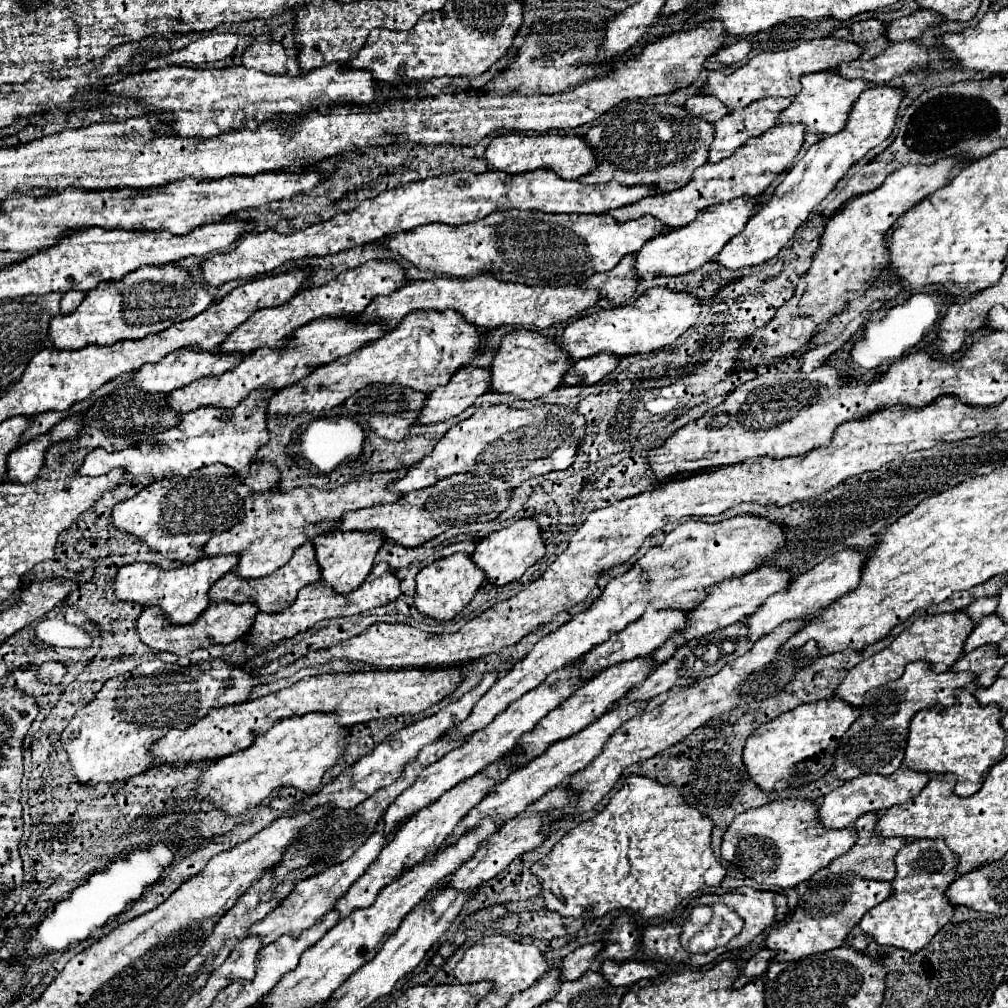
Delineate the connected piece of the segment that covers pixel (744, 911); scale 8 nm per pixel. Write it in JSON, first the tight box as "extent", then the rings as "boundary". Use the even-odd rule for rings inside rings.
{"extent":[699,888,777,966],"boundary":[[[737,888],[729,894],[725,894],[725,904],[731,906],[743,920],[745,926],[739,934],[739,938],[733,938],[725,948],[715,950],[713,954],[701,954],[699,956],[699,966],[705,966],[713,962],[723,952],[729,950],[739,950],[745,948],[757,934],[761,934],[765,928],[777,922],[777,906],[775,906],[775,896],[777,892],[767,892],[767,890],[755,890],[755,888]]]}

